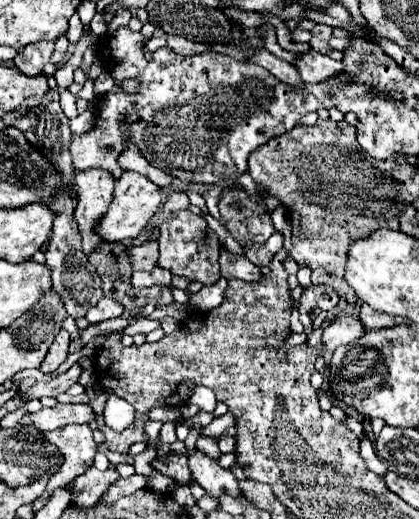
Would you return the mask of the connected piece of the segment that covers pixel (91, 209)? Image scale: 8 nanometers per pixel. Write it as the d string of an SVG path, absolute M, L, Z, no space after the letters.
M86 169L76 173L76 193L78 193L78 207L74 219L78 221L82 247L88 255L100 245L100 237L92 233L94 223L98 217L104 215L108 203L112 201L114 177L106 173L106 169Z

